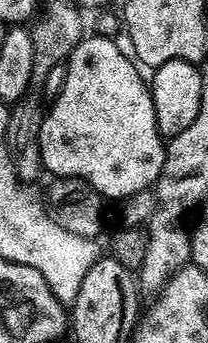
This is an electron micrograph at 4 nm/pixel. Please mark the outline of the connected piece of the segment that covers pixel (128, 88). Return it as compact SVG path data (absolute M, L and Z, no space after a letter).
M84 36L65 61L65 83L46 110L39 136L43 168L48 174L81 180L91 185L103 199L129 199L134 193L150 190L161 175L167 154L164 138L159 135L148 82L139 74L140 66L119 50L119 43L110 37Z

